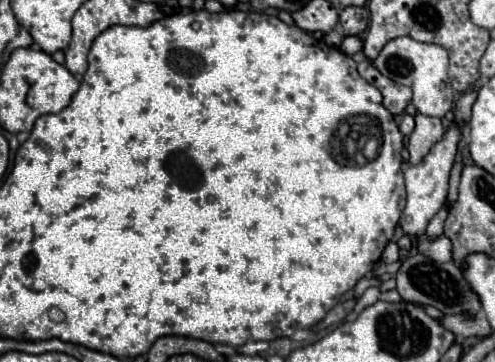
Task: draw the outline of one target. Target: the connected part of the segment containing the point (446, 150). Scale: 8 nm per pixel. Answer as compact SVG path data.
M453 123L451 129L445 133L445 137L433 145L433 149L429 151L429 155L423 157L423 161L419 165L407 167L405 169L405 187L407 187L407 205L403 209L401 215L401 227L405 231L405 235L421 235L431 217L443 207L443 203L447 201L447 181L449 181L449 171L453 167L455 155L457 155L457 141L461 139L465 125L457 125Z

